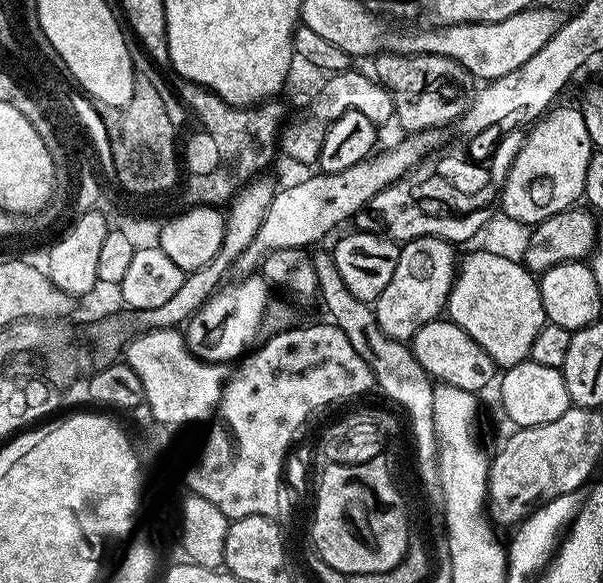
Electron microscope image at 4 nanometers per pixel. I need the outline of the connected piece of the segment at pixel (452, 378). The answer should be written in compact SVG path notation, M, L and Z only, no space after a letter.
M449 318L430 320L421 325L411 337L409 347L417 362L435 382L479 394L482 388L490 386L491 379L492 384L496 379L497 366L493 358L489 358L482 346L473 342L473 338L469 338L469 334L465 334L465 330L461 330L461 326L457 326Z

